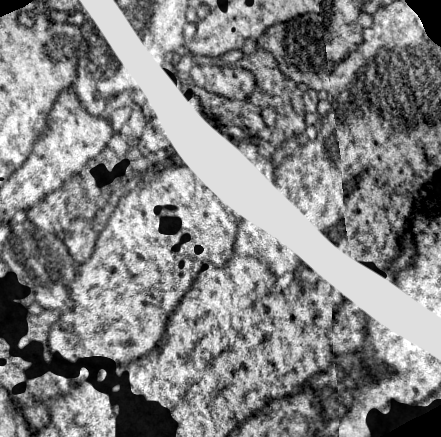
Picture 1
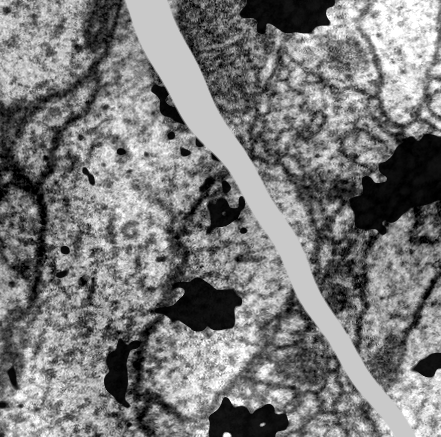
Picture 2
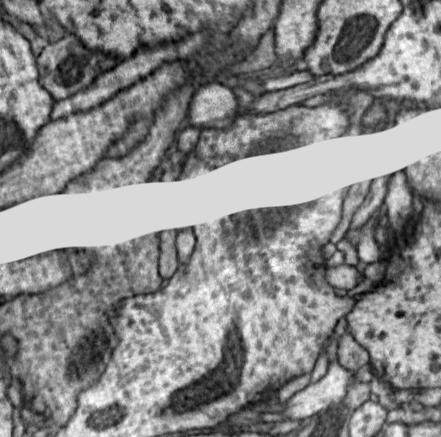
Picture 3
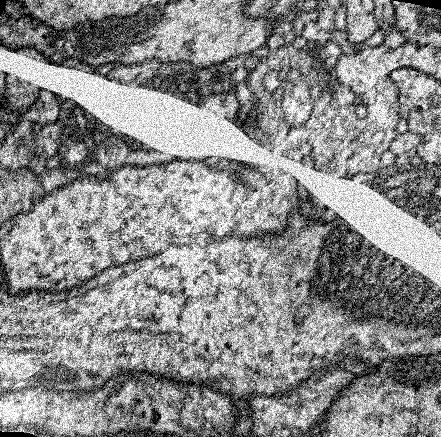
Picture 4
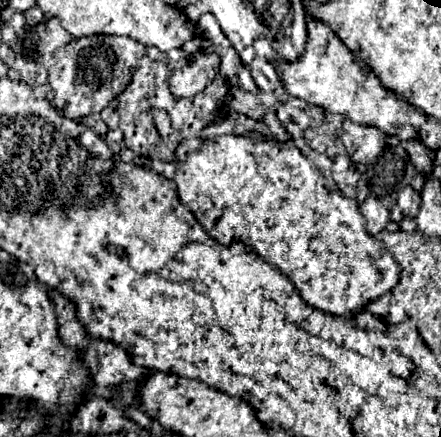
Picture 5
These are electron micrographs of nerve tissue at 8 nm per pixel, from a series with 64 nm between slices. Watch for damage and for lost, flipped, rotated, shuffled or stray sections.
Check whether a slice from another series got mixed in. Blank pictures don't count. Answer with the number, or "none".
3

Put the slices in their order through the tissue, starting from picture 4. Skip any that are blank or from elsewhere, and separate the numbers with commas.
4, 2, 5, 1

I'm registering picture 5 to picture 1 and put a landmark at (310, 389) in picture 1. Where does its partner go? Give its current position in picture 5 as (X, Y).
(156, 380)

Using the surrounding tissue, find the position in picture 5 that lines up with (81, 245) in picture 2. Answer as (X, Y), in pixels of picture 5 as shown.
(203, 340)

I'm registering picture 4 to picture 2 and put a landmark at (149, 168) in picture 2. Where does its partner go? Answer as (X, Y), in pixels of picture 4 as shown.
(276, 295)

